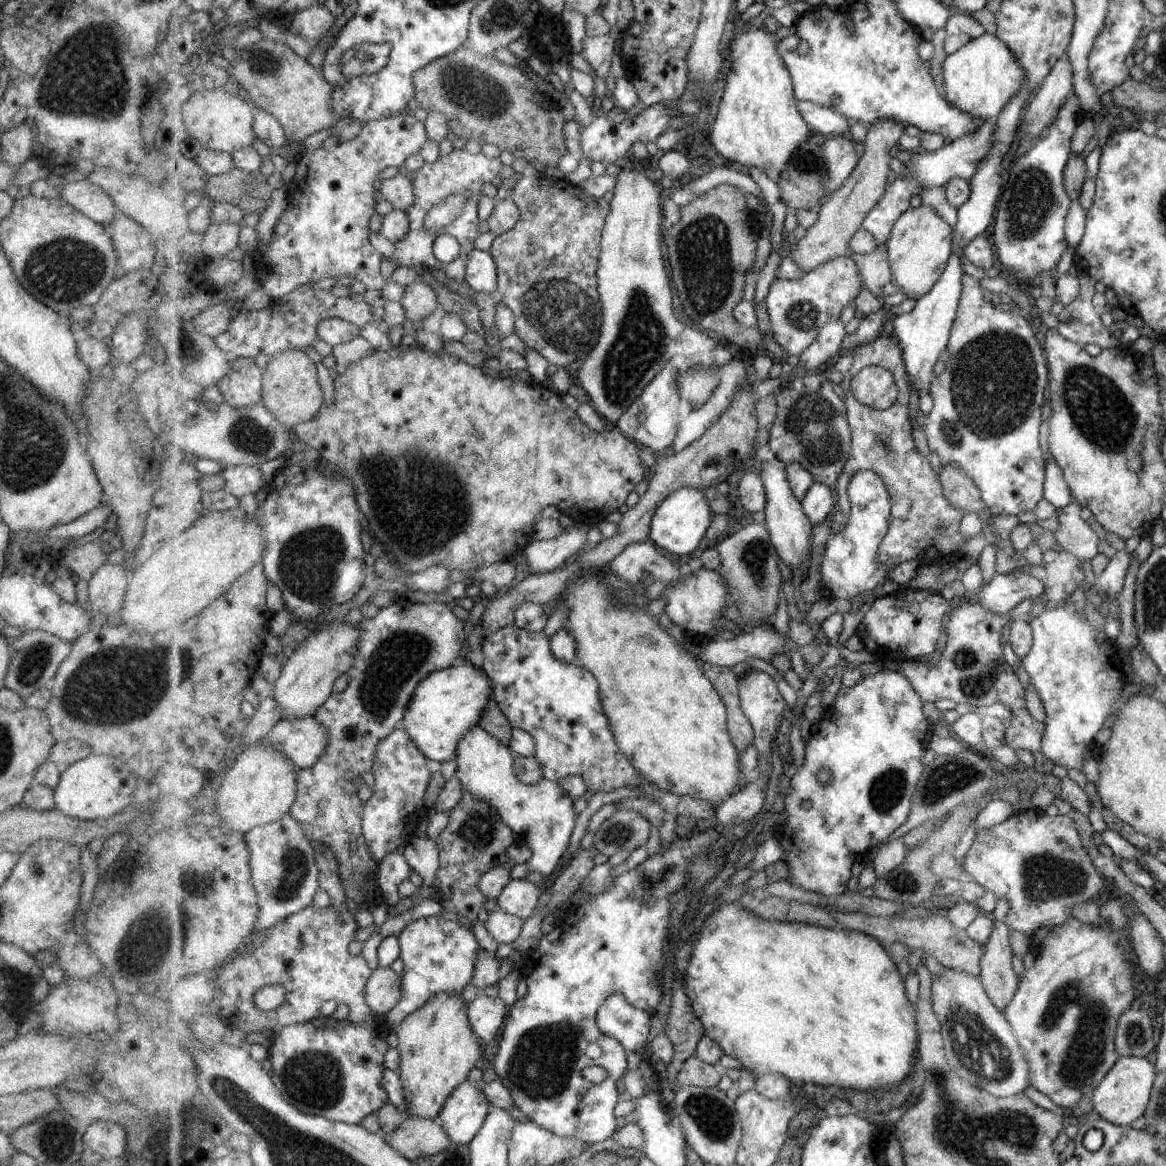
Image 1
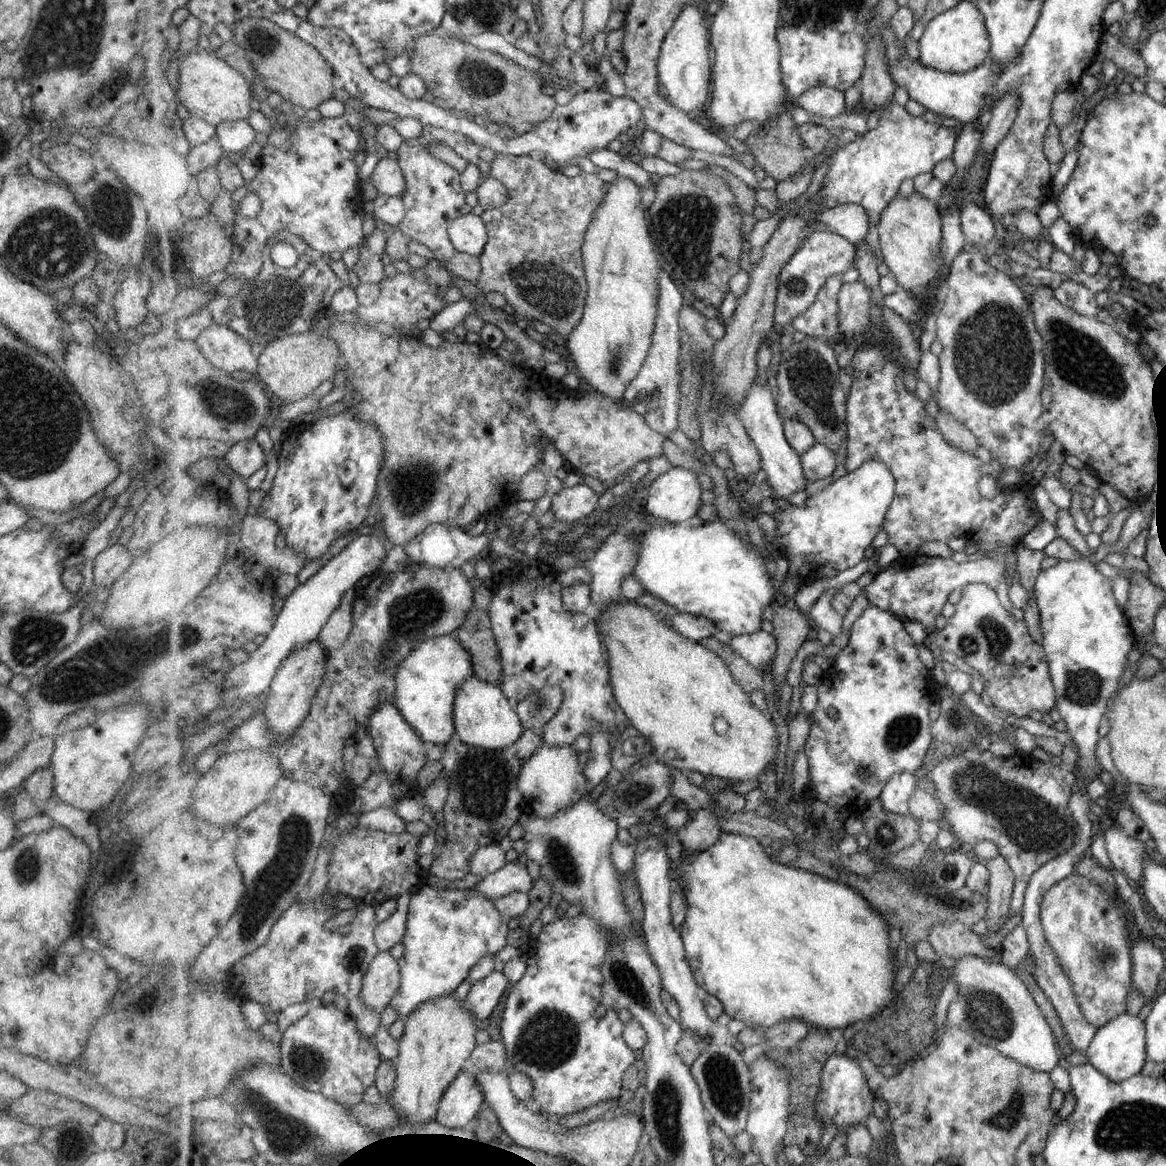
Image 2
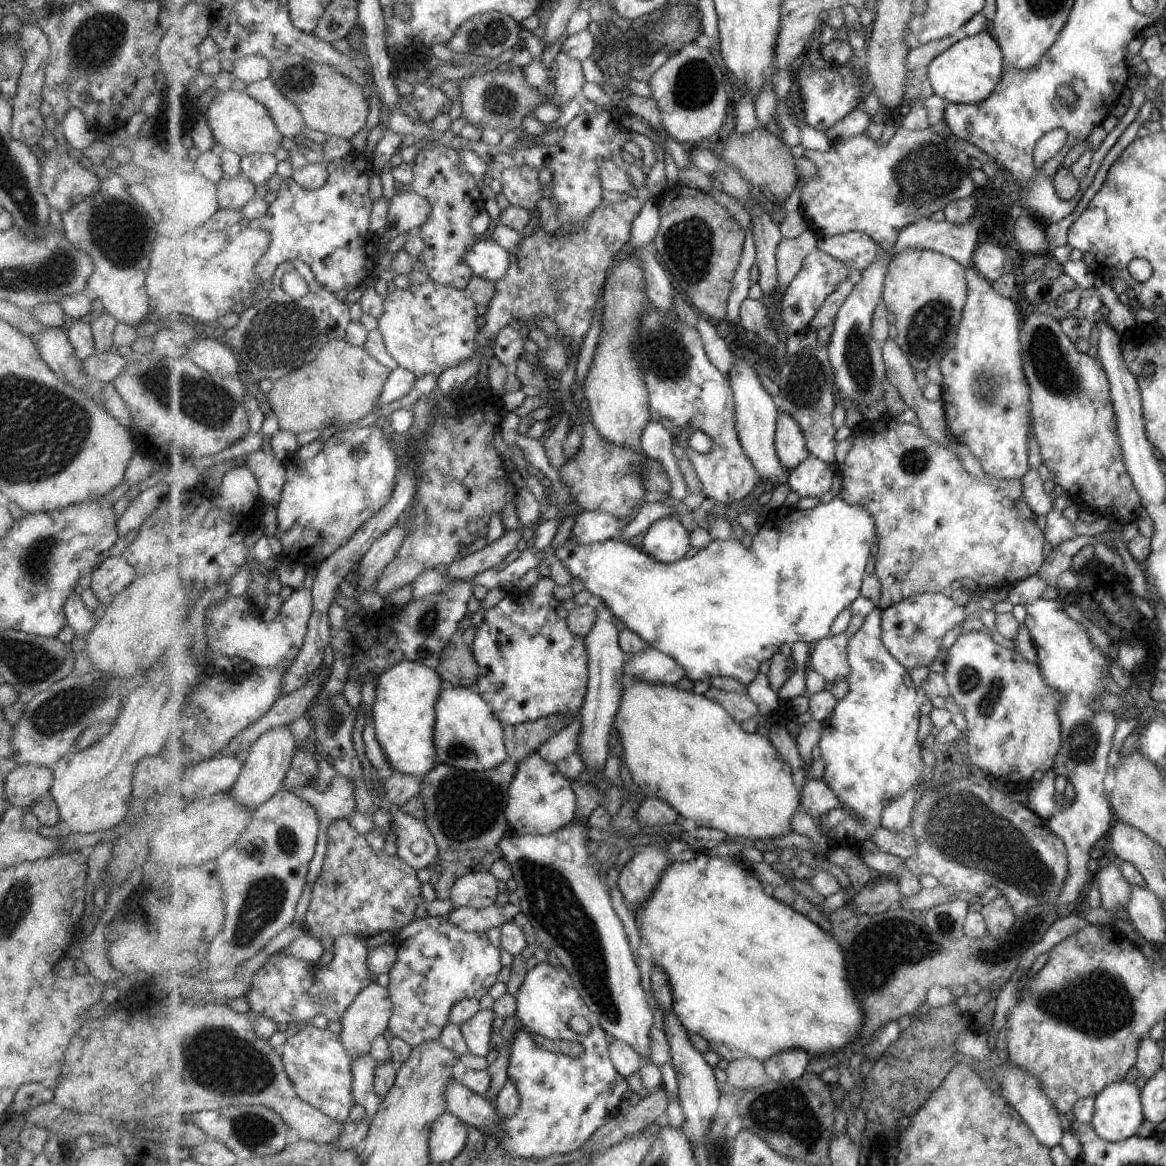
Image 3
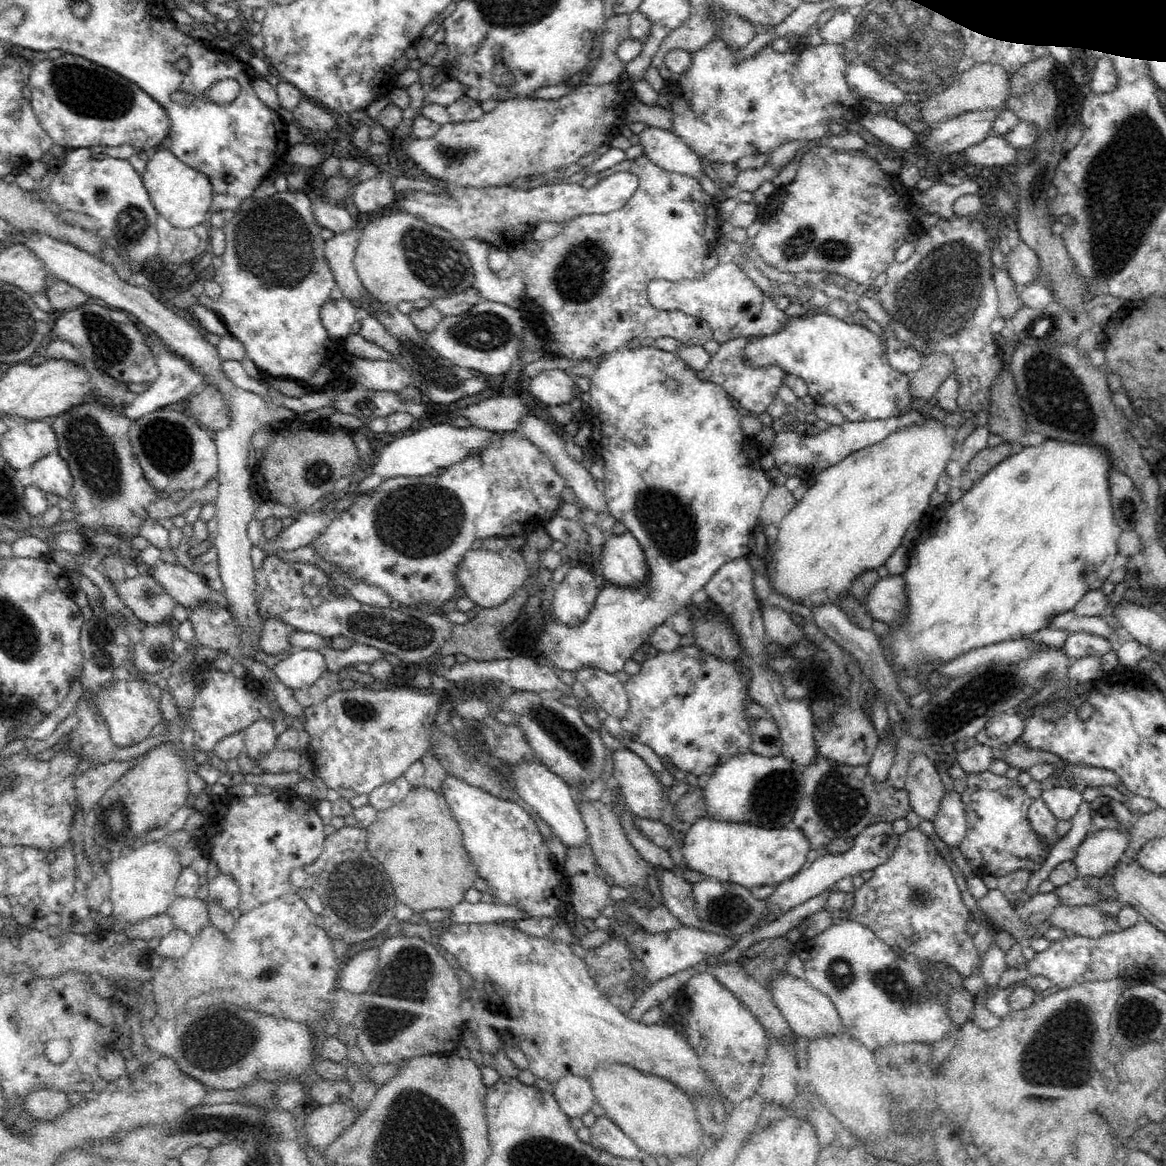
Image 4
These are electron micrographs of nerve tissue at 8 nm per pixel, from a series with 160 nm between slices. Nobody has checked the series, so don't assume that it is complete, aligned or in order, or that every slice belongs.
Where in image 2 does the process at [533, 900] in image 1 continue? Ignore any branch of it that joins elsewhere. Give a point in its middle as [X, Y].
[514, 877]

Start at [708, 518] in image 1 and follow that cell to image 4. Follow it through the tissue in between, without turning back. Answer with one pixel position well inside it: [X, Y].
[622, 559]

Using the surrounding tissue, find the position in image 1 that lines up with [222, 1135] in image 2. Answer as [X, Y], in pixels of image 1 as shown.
[213, 1146]

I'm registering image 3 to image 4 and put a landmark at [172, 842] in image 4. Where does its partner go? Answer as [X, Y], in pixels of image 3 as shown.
[306, 142]

